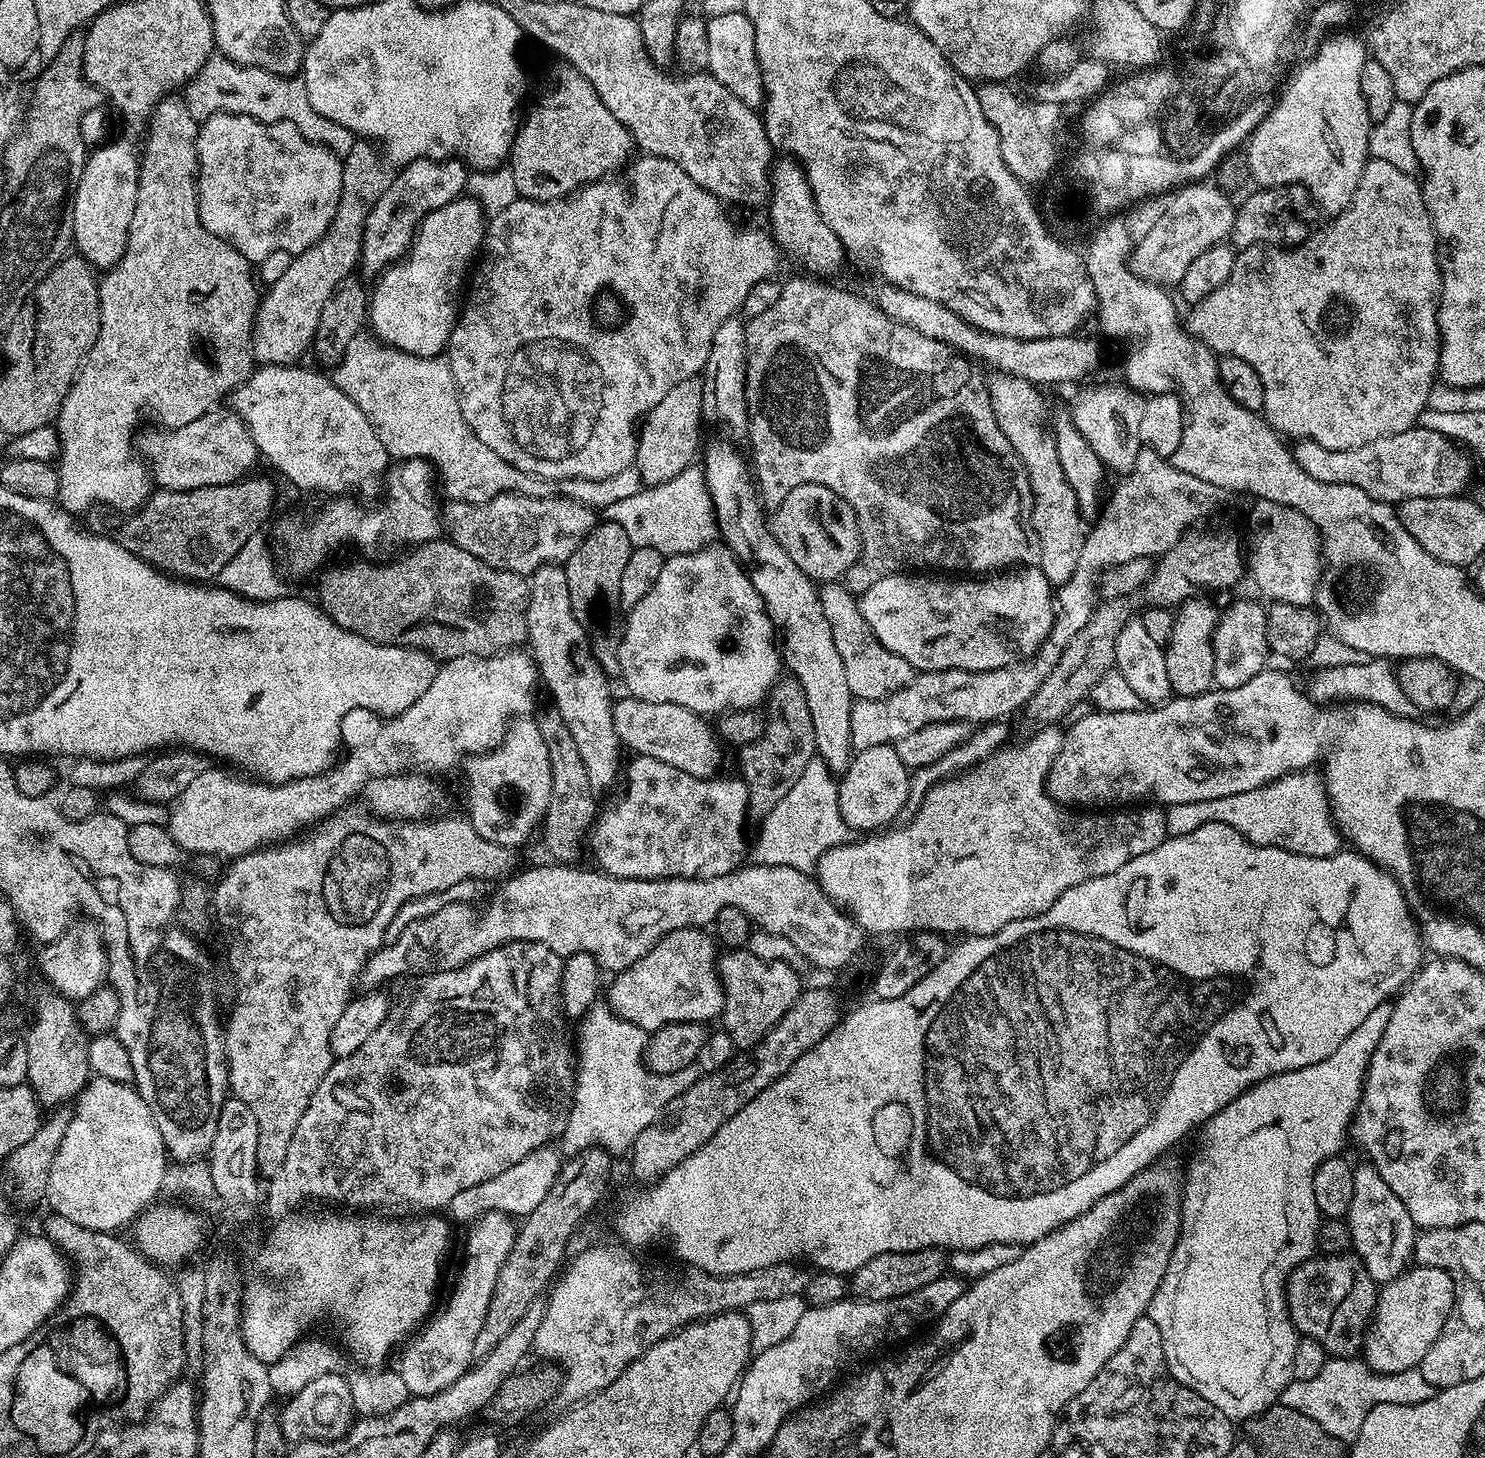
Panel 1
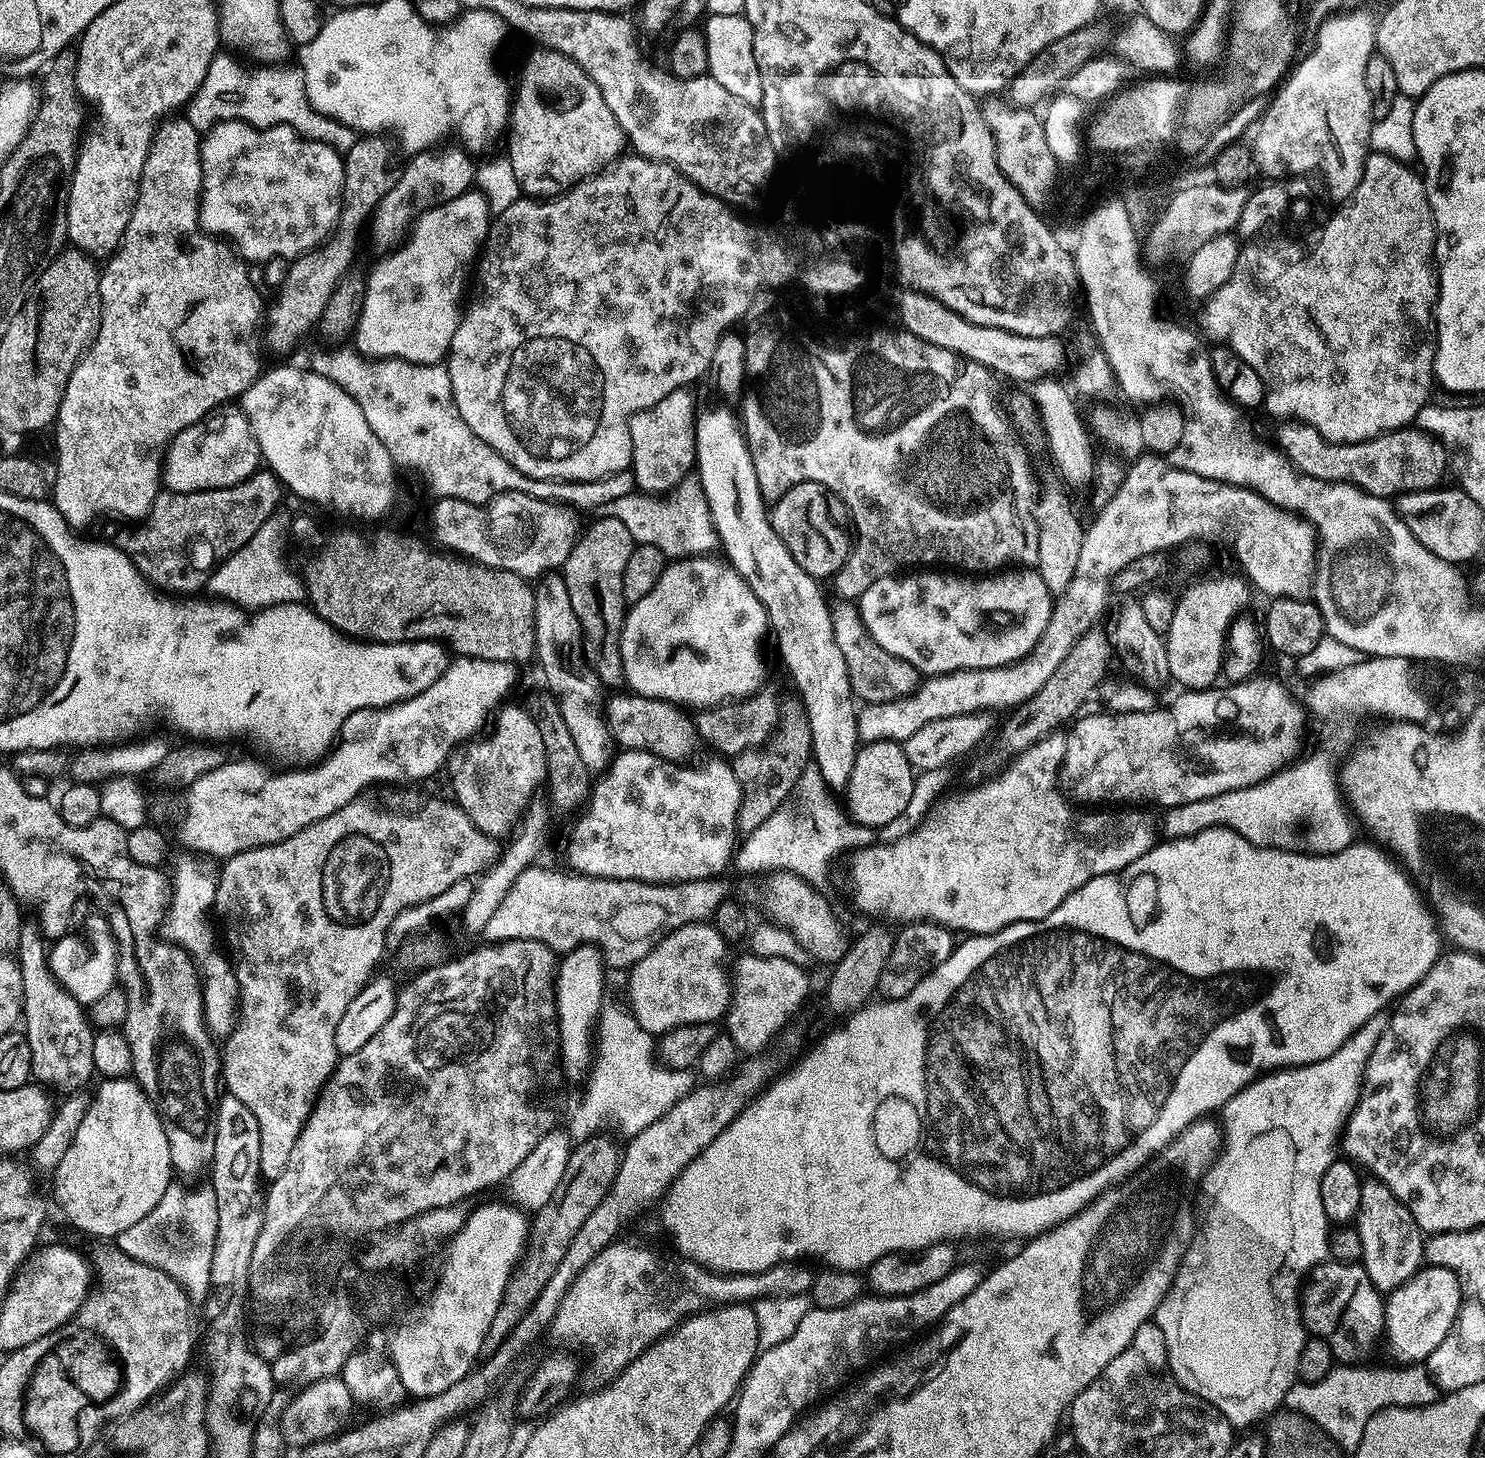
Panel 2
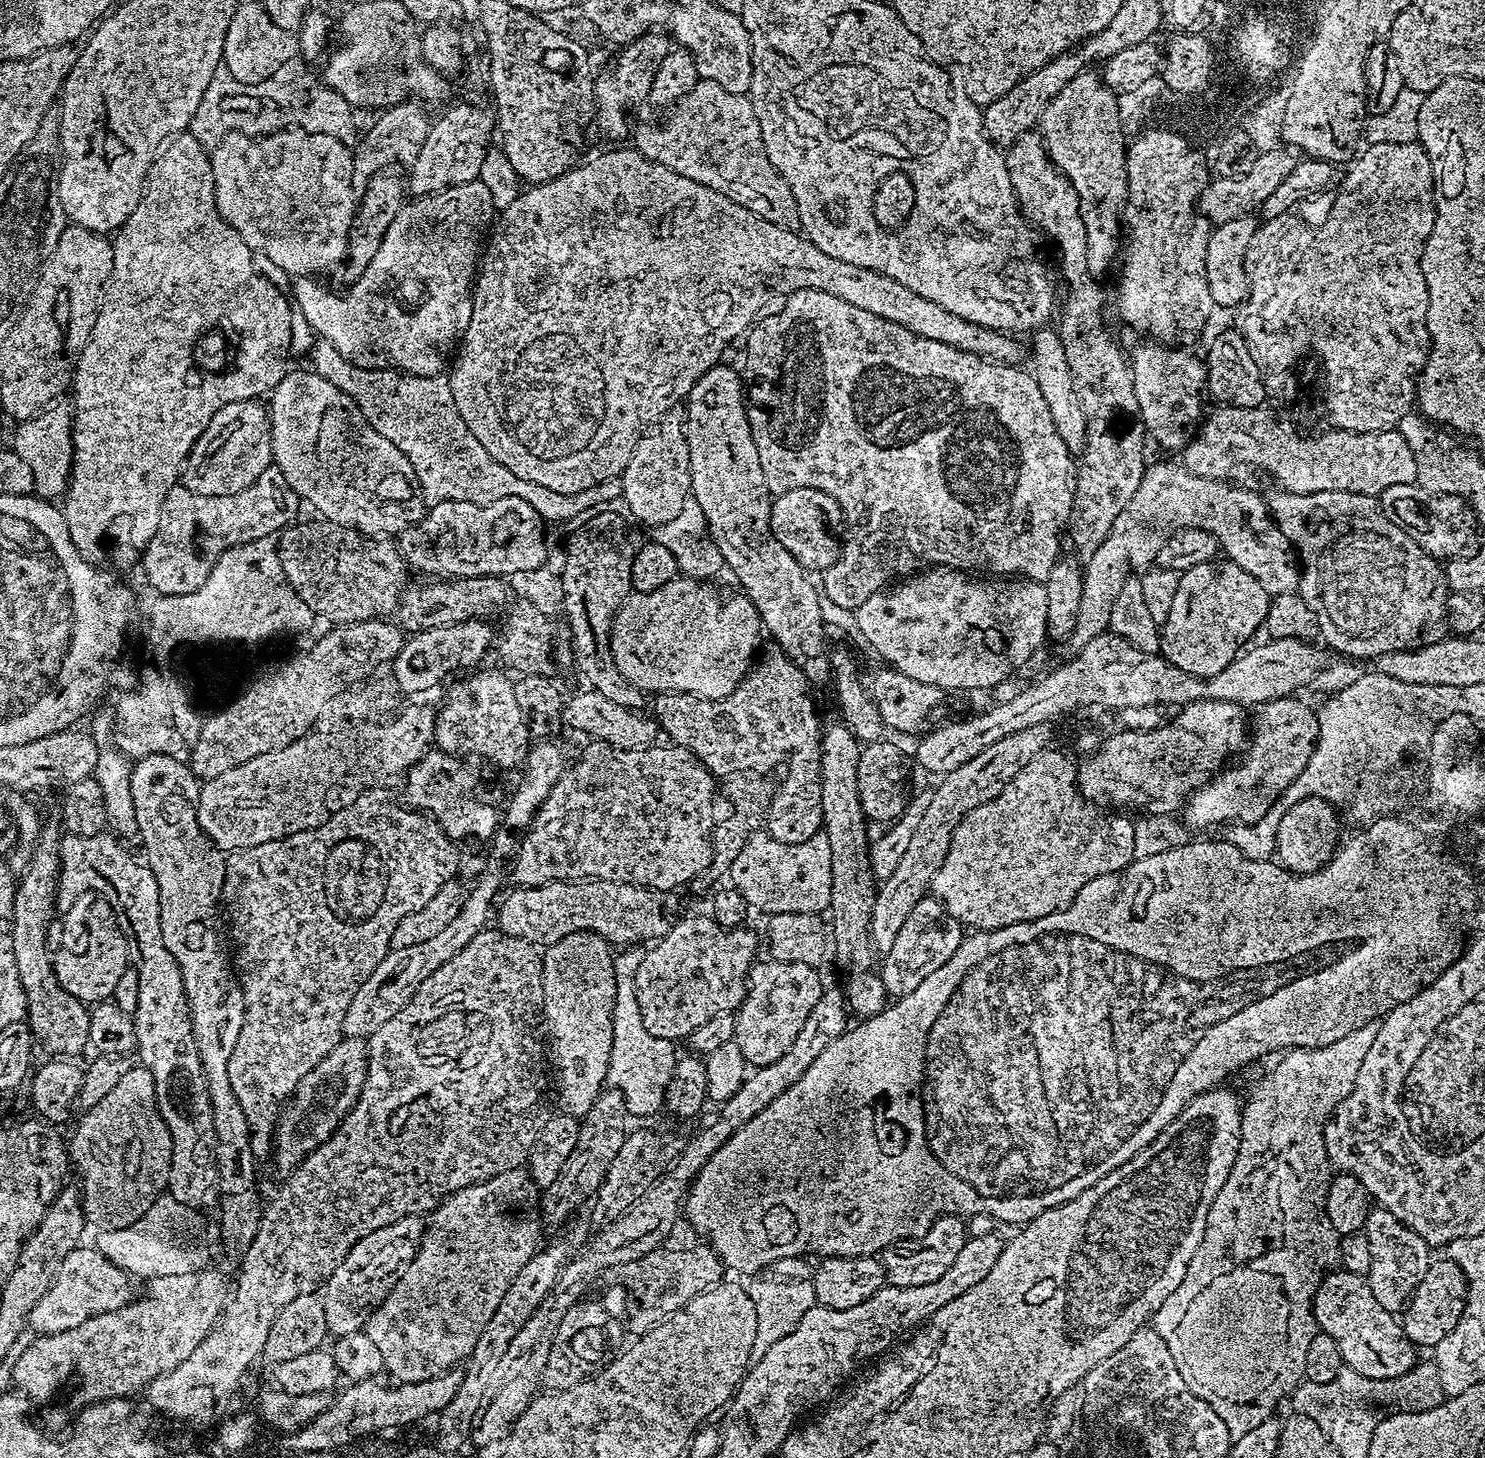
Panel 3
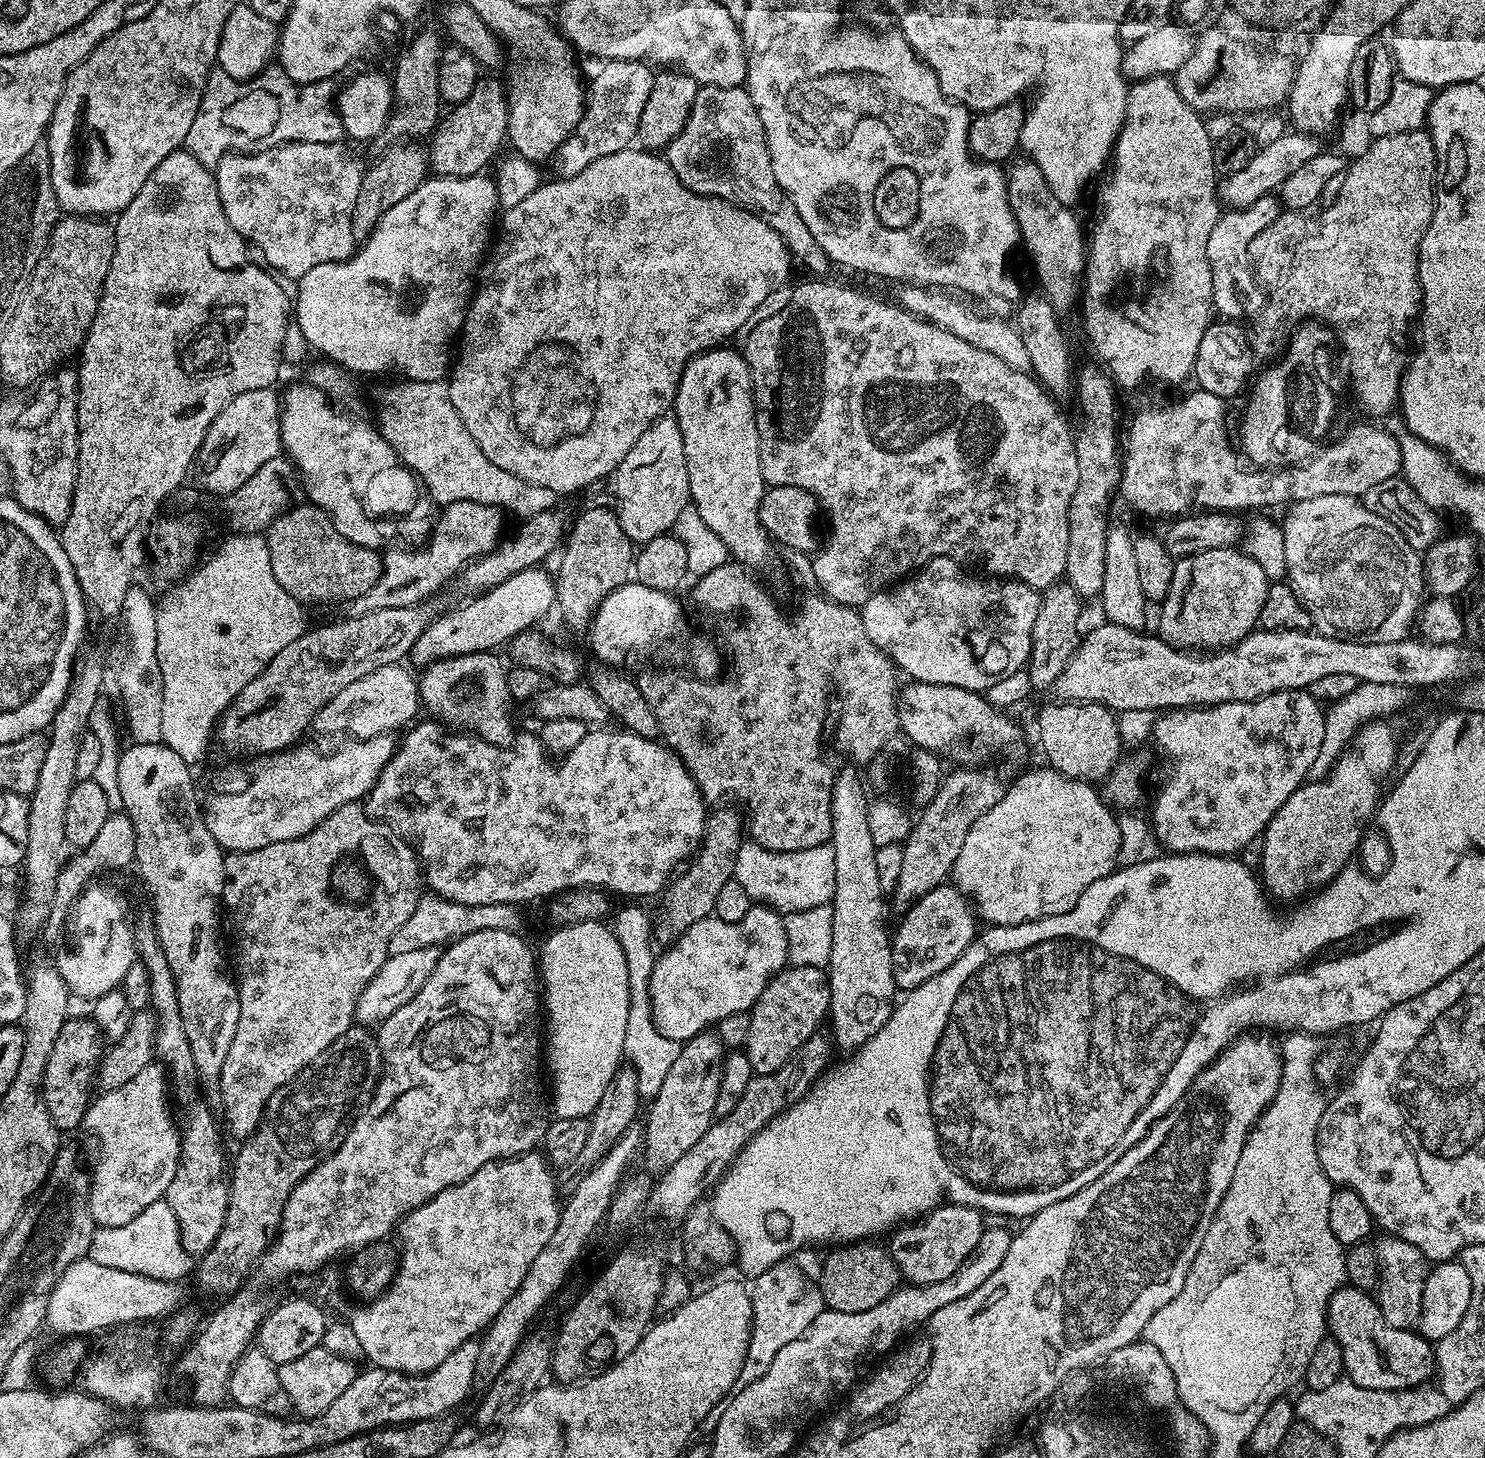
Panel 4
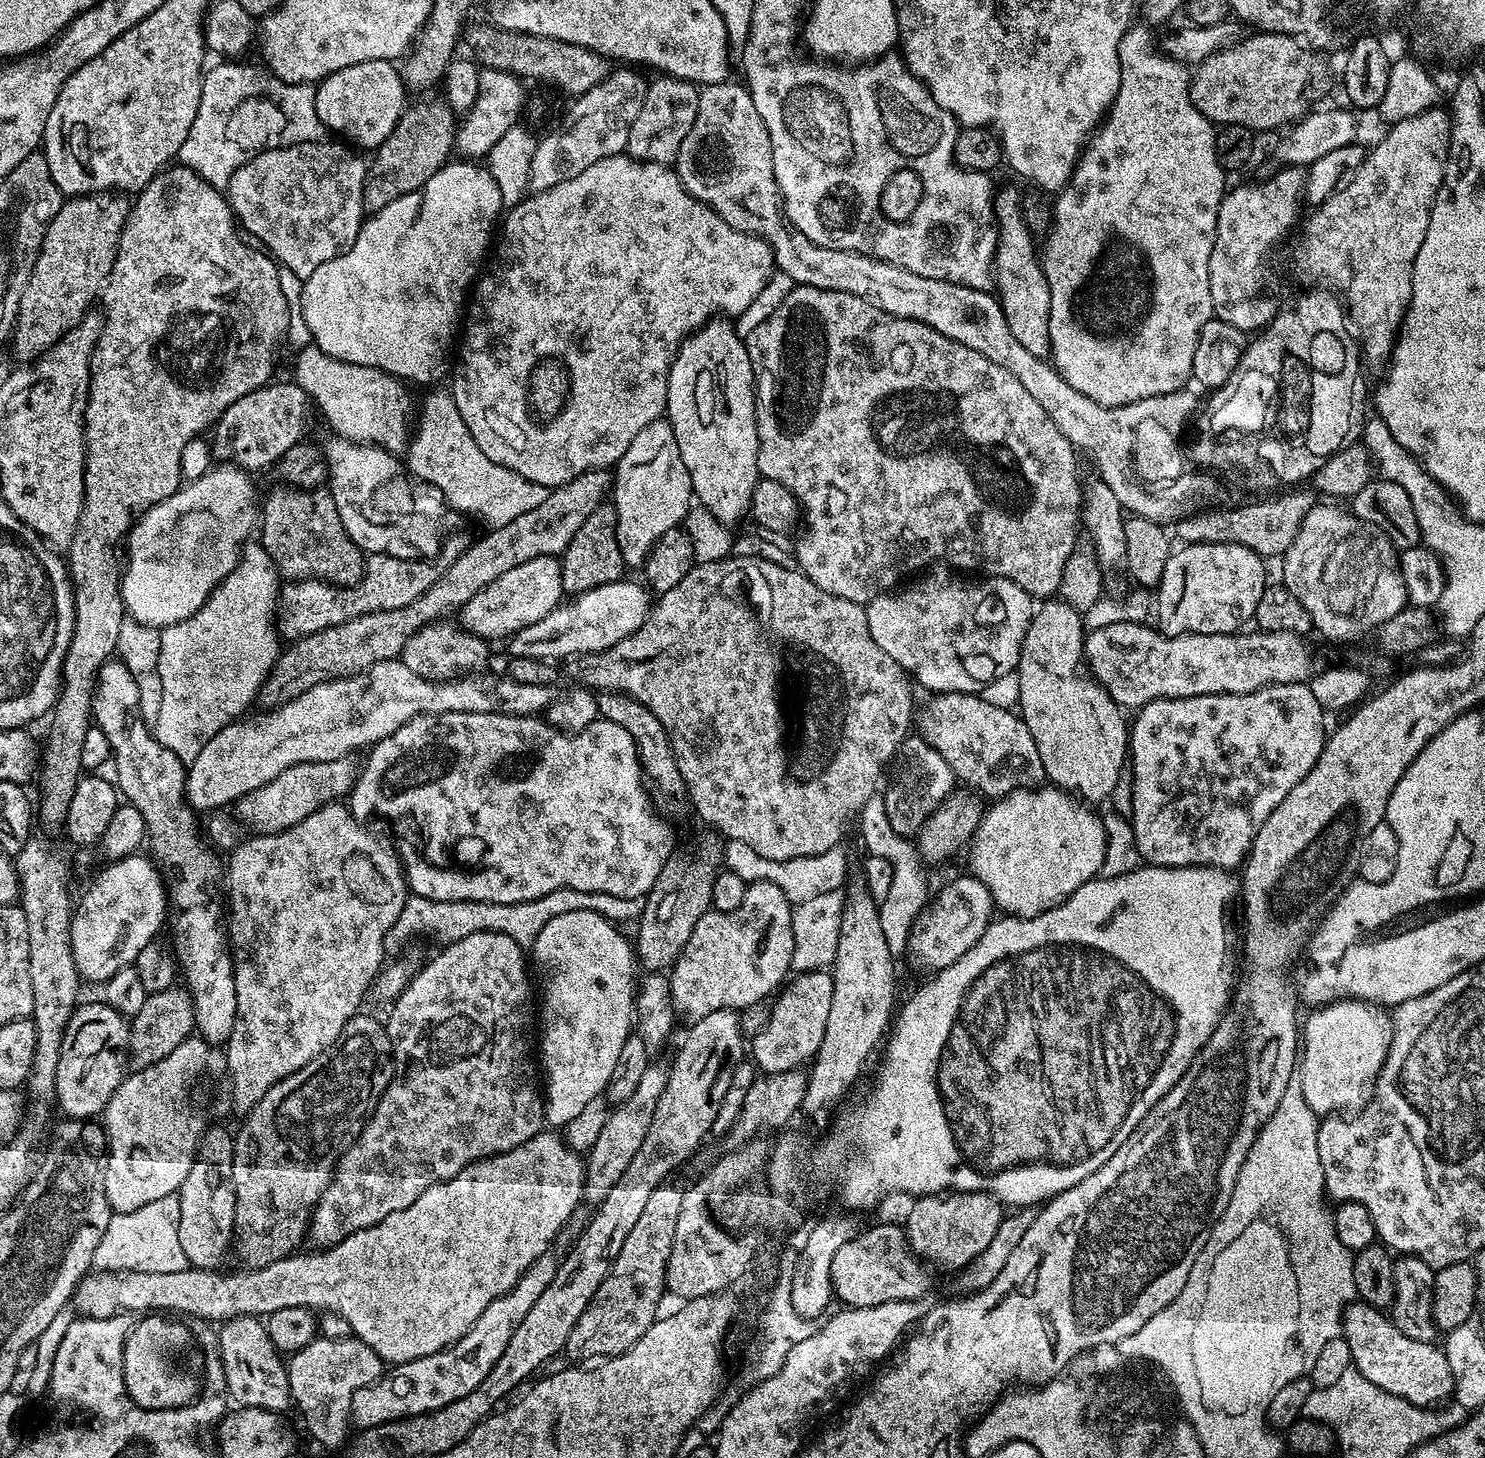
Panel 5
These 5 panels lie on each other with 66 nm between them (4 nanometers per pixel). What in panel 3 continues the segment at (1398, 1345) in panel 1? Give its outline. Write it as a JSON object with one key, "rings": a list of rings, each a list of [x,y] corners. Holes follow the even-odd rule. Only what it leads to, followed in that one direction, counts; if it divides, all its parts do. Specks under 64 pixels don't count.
{"rings":[[[1447,1258],[1433,1259],[1426,1270],[1426,1278],[1414,1290],[1402,1313],[1402,1327],[1406,1338],[1417,1346],[1434,1346],[1450,1334],[1464,1317],[1464,1304],[1468,1300],[1468,1281],[1462,1270]]]}

